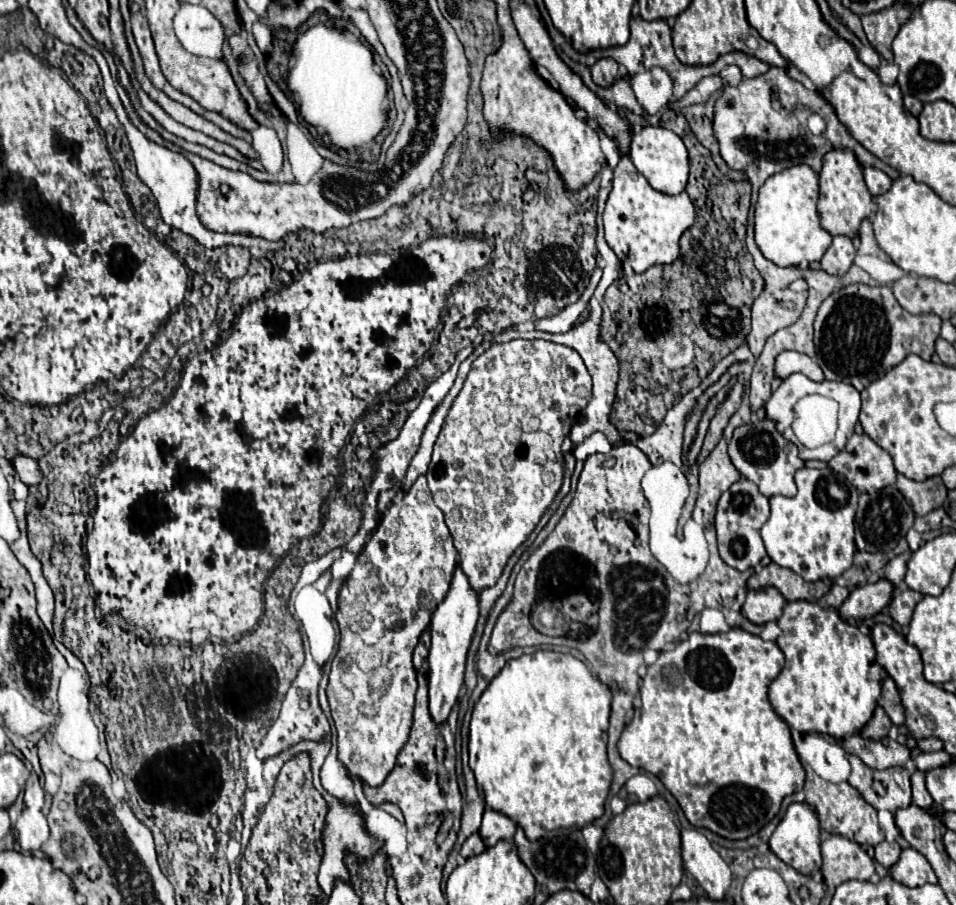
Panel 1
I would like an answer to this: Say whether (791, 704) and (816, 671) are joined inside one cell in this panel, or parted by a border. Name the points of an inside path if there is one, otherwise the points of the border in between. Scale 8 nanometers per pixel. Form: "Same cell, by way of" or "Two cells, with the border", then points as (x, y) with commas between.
Same cell, by way of (804, 689)

